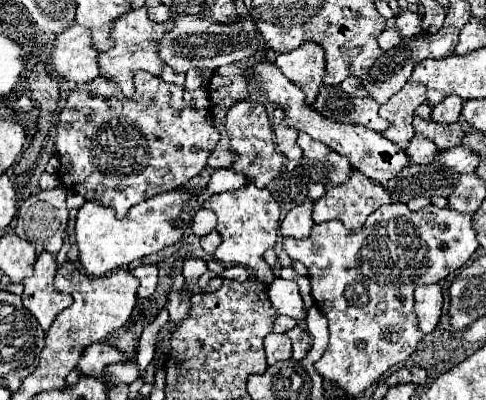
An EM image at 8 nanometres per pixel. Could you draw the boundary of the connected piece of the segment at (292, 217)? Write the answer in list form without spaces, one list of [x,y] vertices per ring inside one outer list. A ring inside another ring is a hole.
[[[312,201],[302,203],[294,207],[282,221],[280,233],[282,237],[294,237],[294,239],[306,239],[310,237],[310,229],[314,227],[312,221]]]

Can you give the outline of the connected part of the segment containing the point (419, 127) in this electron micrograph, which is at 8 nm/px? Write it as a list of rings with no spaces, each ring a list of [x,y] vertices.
[[[414,117],[412,127],[416,133],[434,139],[434,143],[438,143],[438,149],[450,149],[454,145],[460,145],[464,137],[460,123],[436,123],[430,117],[428,119]]]

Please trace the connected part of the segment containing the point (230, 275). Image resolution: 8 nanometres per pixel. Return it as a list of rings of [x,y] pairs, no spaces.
[[[234,265],[234,267],[224,269],[224,271],[220,273],[220,277],[222,277],[222,279],[234,279],[234,281],[244,283],[244,281],[250,277],[250,271],[248,271],[246,267],[238,267],[238,265]]]

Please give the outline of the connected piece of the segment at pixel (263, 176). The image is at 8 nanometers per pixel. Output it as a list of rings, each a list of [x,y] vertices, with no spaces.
[[[240,101],[240,103],[232,105],[232,111],[226,115],[226,129],[230,133],[232,149],[238,157],[236,163],[232,165],[232,169],[244,173],[248,181],[256,181],[258,187],[266,187],[280,173],[280,169],[284,165],[284,157],[280,153],[276,153],[276,147],[274,147],[266,107],[262,103],[254,103],[254,101]]]

